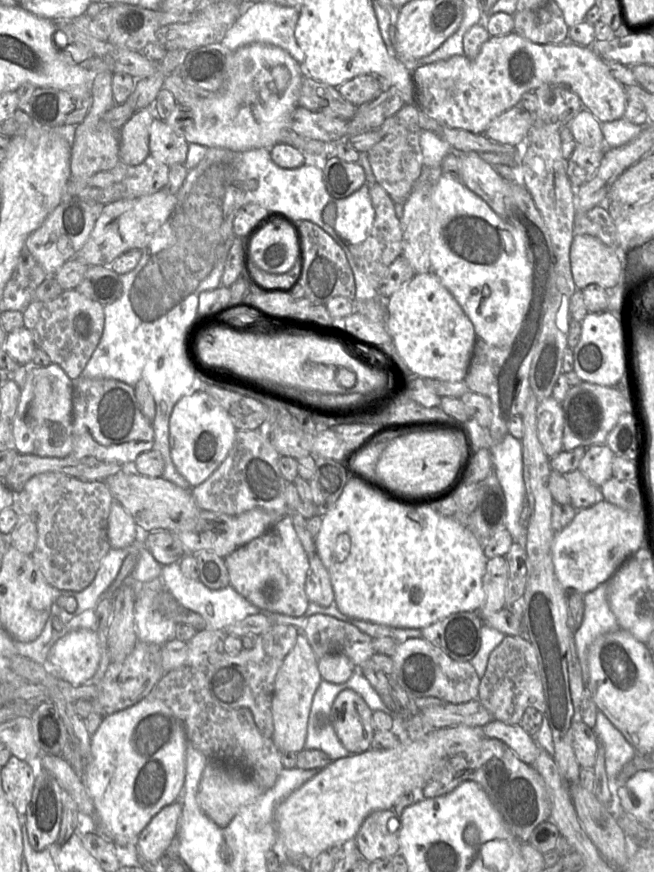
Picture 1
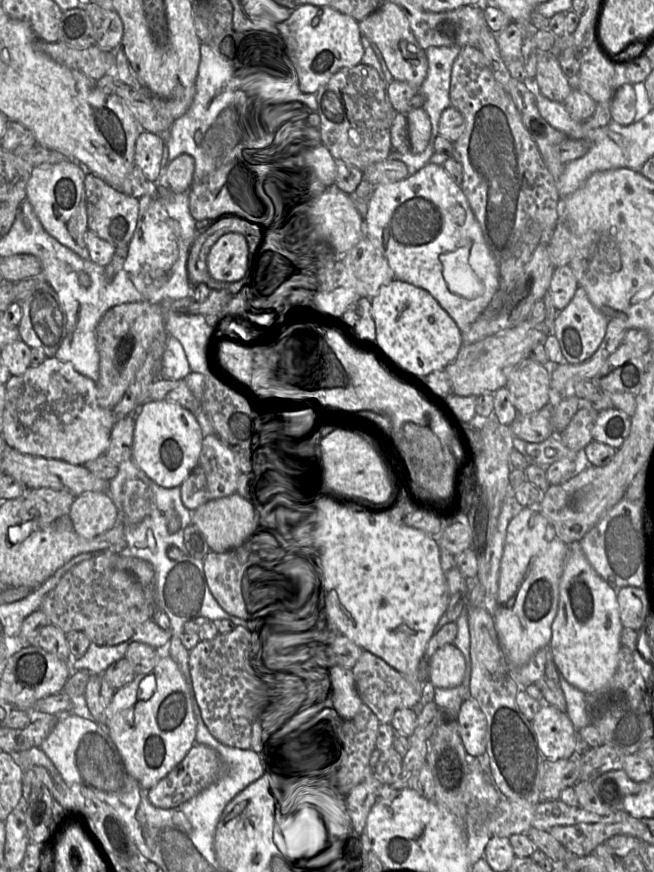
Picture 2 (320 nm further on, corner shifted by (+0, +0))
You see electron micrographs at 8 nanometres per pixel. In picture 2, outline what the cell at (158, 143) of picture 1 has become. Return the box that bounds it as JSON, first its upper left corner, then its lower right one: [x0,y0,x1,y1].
[134,130,165,182]

